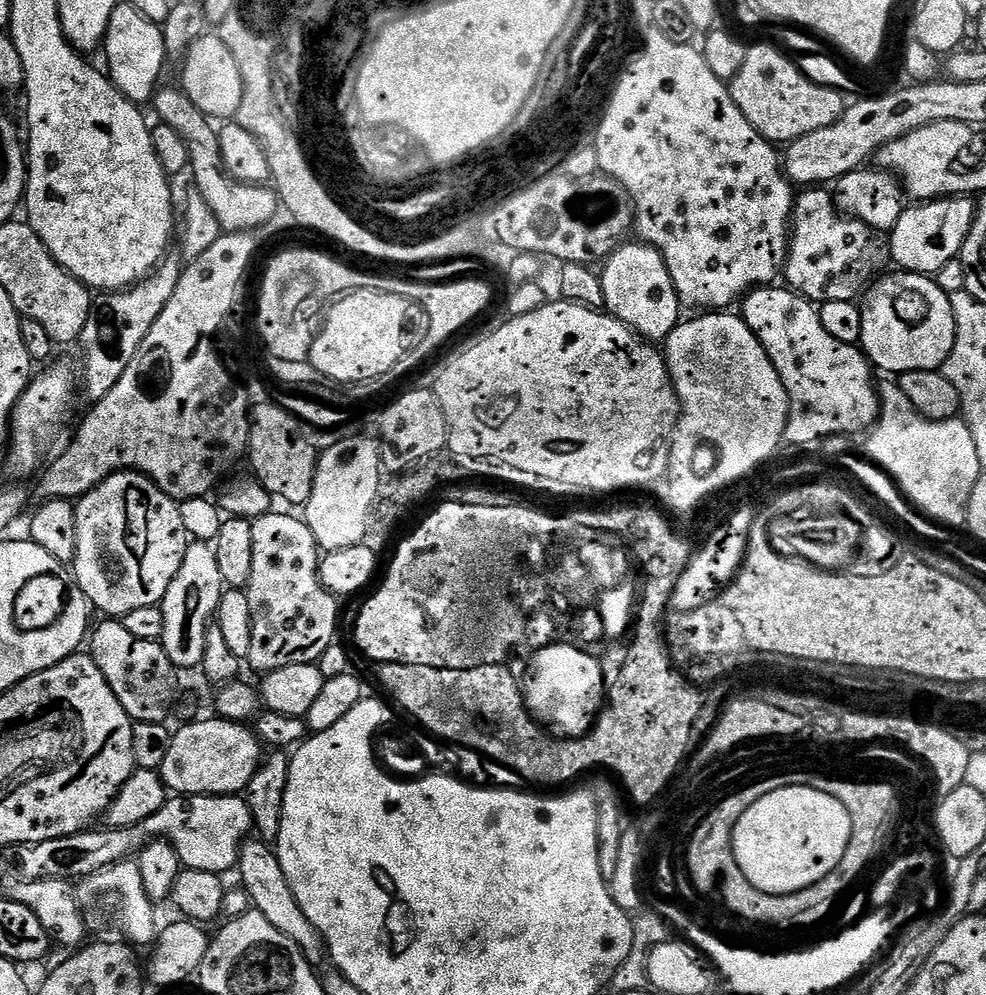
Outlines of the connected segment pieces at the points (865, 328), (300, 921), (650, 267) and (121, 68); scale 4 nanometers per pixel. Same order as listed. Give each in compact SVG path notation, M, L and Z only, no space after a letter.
M903 270L881 276L864 293L860 313L862 334L859 347L879 371L881 368L884 372L899 374L943 369L954 346L956 323L949 293L943 292L932 276Z
M252 838L245 843L238 865L240 880L244 883L244 892L252 899L251 907L266 918L266 922L271 922L281 934L286 934L290 942L294 942L303 950L304 957L309 964L320 966L326 960L326 945L324 937L320 931L306 918L302 906L298 906L298 898L294 898L294 890L282 870L280 857L265 841L259 838Z
M643 242L628 243L621 243L612 255L603 261L604 272L601 271L599 277L602 282L604 308L608 315L617 316L623 324L636 331L637 336L642 336L649 342L663 342L682 319L682 305L678 298L678 290L674 286L674 278L670 276L670 270L657 248L652 248Z
M122 2L110 14L110 26L104 35L102 53L108 59L107 75L127 100L137 106L151 101L161 87L160 75L164 72L164 62L169 59L164 29L159 24L150 22L146 14L142 14L130 2Z

